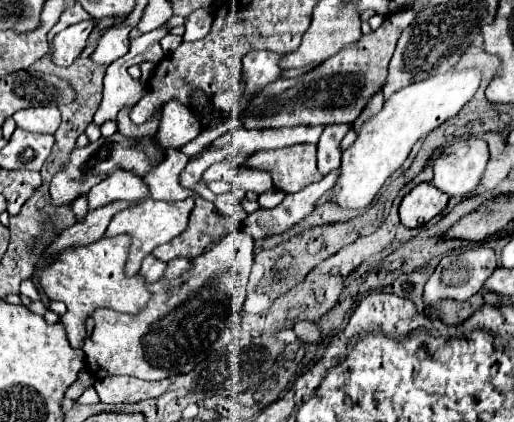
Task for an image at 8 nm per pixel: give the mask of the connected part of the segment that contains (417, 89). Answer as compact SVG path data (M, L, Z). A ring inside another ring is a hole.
M463 69L463 71L447 71L441 75L433 75L419 83L411 83L399 89L391 99L385 101L379 115L371 117L361 133L357 135L355 143L343 153L341 157L341 175L337 185L333 187L333 201L347 209L361 209L367 207L373 197L379 193L383 183L403 165L409 157L413 145L419 139L425 139L433 129L437 129L447 119L455 117L467 101L475 95L481 83L481 69Z

